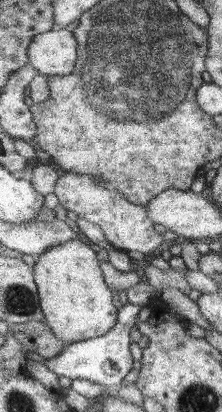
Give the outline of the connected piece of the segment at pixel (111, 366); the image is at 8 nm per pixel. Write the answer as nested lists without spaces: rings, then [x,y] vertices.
[[[126,304],[120,308],[117,326],[105,334],[105,336],[95,337],[81,342],[70,343],[59,356],[46,359],[45,364],[49,370],[57,376],[66,376],[71,380],[91,380],[95,384],[107,386],[115,391],[127,379],[133,371],[135,360],[131,354],[131,346],[128,345],[129,334],[133,328],[138,328],[140,324],[139,310],[142,306],[137,304]]]

